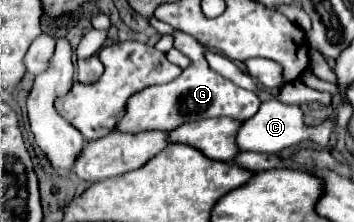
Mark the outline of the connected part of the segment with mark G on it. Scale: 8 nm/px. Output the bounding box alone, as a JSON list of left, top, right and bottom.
[117,18,259,132]

